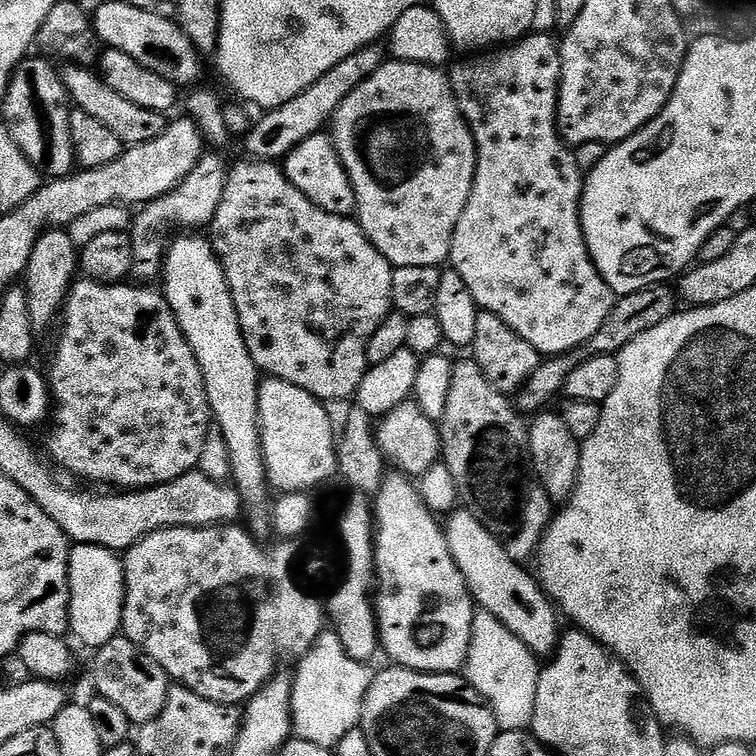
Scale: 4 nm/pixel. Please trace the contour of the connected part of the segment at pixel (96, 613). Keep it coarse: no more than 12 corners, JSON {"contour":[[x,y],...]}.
{"contour":[[68,553],[68,626],[98,650],[121,635],[124,562]]}

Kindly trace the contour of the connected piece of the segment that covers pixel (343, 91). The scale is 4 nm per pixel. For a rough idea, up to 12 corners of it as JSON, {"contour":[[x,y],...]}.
{"contour":[[369,46],[298,98],[265,111],[242,144],[283,161],[324,132],[338,106],[385,62]]}

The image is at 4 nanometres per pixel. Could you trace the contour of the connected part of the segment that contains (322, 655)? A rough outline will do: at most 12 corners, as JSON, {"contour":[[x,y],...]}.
{"contour":[[326,630],[299,657],[292,730],[323,748],[360,723],[373,669]]}

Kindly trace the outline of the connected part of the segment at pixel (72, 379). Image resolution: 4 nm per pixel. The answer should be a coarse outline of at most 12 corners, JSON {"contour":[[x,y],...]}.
{"contour":[[77,279],[47,455],[112,490],[193,471],[212,411],[163,291]]}

